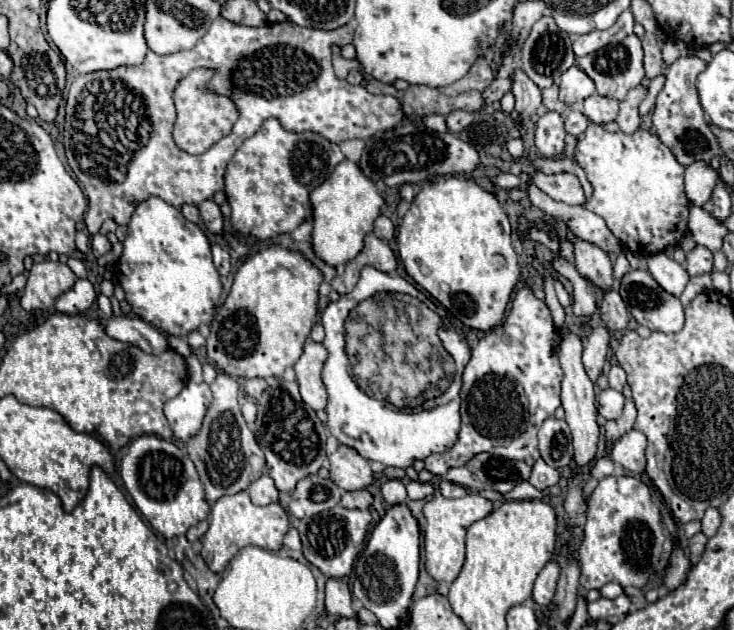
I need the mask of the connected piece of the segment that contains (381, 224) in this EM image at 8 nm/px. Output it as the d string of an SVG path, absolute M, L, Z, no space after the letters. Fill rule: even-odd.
M378 216L376 222L374 222L374 234L380 238L380 240L392 240L394 238L394 224L390 222L390 218L386 216Z

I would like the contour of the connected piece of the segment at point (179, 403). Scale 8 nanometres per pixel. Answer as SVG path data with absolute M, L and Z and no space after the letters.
M186 382L182 392L176 398L168 400L164 406L174 438L184 442L192 434L196 434L210 402L212 402L212 392L206 382L200 382L200 384Z

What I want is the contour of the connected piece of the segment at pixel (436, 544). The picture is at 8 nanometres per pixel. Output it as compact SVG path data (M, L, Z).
M436 492L430 502L424 506L424 516L426 516L426 532L424 532L424 554L426 554L426 570L436 582L448 582L452 584L462 566L464 566L464 536L466 530L472 522L484 518L492 510L492 502L482 498L478 492L476 494L466 494L464 498L444 498L440 492Z

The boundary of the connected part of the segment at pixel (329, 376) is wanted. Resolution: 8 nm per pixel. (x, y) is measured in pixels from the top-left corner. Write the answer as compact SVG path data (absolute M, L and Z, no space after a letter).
M364 266L360 280L356 288L350 294L340 296L340 300L330 302L328 308L322 314L322 324L326 330L324 346L328 350L328 360L324 362L322 370L322 380L328 390L328 406L326 406L326 426L330 434L344 446L354 448L358 454L362 454L366 460L376 460L382 462L384 466L398 466L406 468L414 460L424 460L430 454L446 452L454 446L460 430L460 398L454 398L442 406L422 410L422 412L406 412L390 406L388 402L380 402L364 394L358 384L352 380L348 372L348 356L345 350L344 323L346 316L350 314L350 308L354 304L360 304L366 300L366 296L374 296L374 292L406 292L410 296L416 296L428 307L433 307L434 302L427 298L421 292L416 290L408 280L402 276L390 276L386 272L380 272L372 266Z

